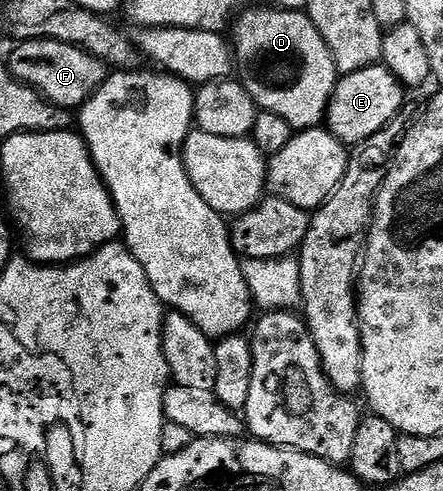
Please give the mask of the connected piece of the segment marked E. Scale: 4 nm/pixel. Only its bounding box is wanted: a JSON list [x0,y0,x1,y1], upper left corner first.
[327,64,405,148]

